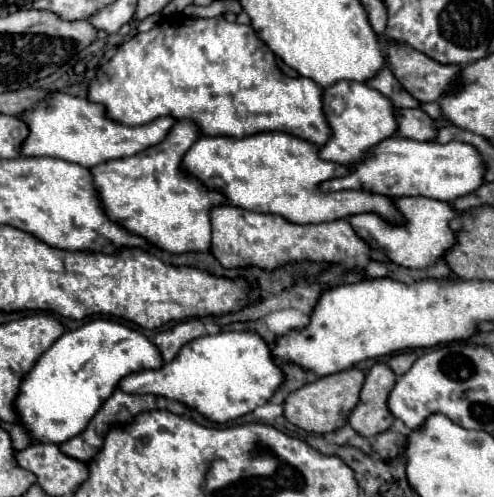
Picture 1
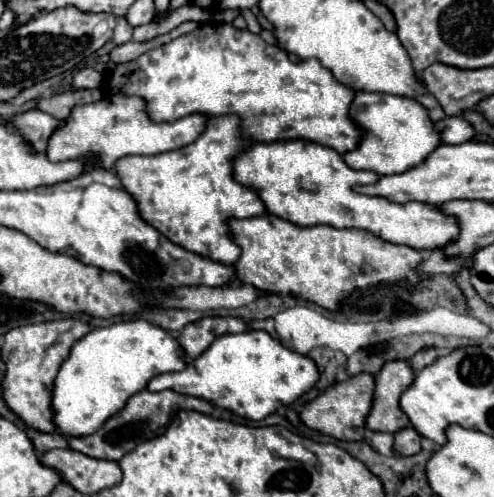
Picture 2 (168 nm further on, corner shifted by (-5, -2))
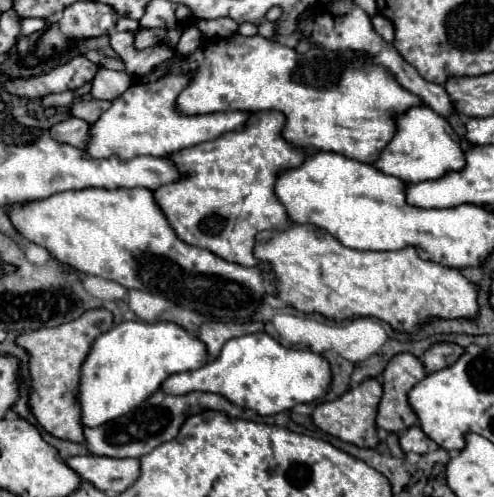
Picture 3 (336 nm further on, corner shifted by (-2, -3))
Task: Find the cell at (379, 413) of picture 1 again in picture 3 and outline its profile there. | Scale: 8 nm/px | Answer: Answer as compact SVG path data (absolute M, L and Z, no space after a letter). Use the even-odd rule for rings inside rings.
M397 354L383 372L383 398L377 412L377 426L401 432L417 424L417 414L407 406L409 390L427 376L423 362L413 354Z

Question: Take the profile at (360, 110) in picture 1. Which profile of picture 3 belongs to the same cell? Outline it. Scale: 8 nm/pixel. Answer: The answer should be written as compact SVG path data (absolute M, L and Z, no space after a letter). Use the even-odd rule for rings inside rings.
M413 106L403 116L397 116L397 132L393 142L381 152L375 168L383 174L401 178L407 184L417 184L425 180L441 180L451 172L465 166L465 152L461 148L459 136L453 132L451 124L433 112L429 106Z

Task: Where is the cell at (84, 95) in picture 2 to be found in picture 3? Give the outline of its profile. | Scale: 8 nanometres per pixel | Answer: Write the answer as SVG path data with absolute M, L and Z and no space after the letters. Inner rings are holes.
M89 100L89 102L79 102L79 104L73 104L71 108L71 114L93 124L99 120L99 116L111 106L111 102L107 100Z

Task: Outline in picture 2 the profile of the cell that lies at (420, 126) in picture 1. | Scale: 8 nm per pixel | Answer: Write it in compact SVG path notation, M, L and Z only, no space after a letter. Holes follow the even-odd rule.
M444 117L442 121L436 121L434 127L440 133L442 143L464 143L474 137L474 129L462 117Z

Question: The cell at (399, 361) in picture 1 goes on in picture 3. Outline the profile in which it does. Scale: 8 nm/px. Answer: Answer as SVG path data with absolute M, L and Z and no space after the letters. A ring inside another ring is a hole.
M435 344L425 352L425 356L421 360L423 360L427 372L437 372L441 368L451 366L463 352L465 350L455 344Z

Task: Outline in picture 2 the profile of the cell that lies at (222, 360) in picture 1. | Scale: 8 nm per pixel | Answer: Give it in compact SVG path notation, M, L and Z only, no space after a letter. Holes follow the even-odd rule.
M244 331L244 333L226 333L214 339L214 343L200 355L196 357L192 363L188 363L186 369L182 371L174 371L174 373L162 373L156 375L148 381L148 391L164 391L164 389L172 389L176 393L182 395L190 395L190 397L200 397L210 401L212 405L218 405L222 409L228 409L244 419L250 421L260 421L266 415L274 413L278 407L292 403L296 397L300 397L302 393L310 391L312 385L318 381L318 371L316 365L310 357L298 355L290 349L286 349L280 341L276 341L274 337L270 337L266 331Z

